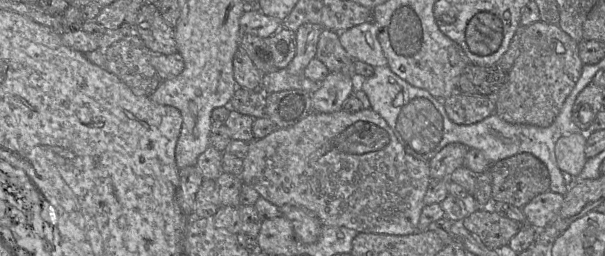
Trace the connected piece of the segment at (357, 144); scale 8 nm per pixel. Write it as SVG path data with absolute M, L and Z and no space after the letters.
M372 108L358 112L347 112L341 109L332 113L311 112L295 125L279 128L262 139L254 139L249 143L249 151L243 160L243 171L240 178L243 183L254 188L260 197L272 204L282 207L294 205L304 208L315 215L323 226L343 226L356 230L358 233L375 233L390 235L409 235L417 232L417 227L424 205L424 196L431 181L429 162L418 160L407 154L396 138L388 123Z

